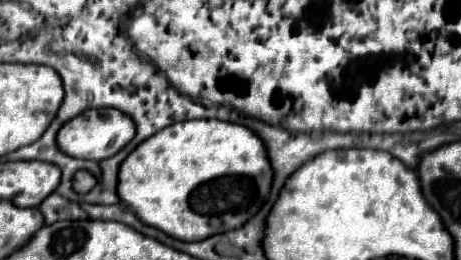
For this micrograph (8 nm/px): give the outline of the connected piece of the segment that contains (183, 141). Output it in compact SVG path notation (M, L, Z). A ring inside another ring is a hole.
M186 120L160 130L132 152L118 174L118 194L128 202L140 220L166 234L196 242L214 234L242 228L268 202L272 190L272 166L264 152L264 142L248 126L222 120Z

